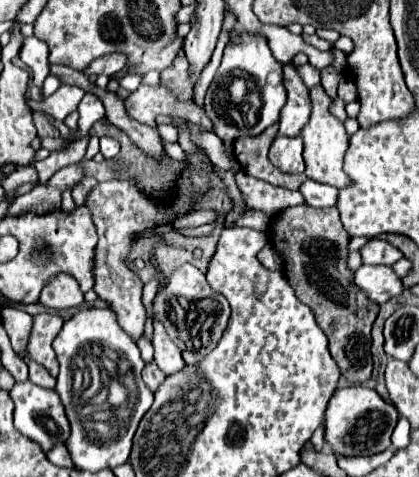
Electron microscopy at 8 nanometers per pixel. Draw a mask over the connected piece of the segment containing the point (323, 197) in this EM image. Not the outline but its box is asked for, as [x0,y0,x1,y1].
[301,180,339,208]

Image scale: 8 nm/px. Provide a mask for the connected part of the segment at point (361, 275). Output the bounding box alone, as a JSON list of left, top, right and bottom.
[355,264,403,304]

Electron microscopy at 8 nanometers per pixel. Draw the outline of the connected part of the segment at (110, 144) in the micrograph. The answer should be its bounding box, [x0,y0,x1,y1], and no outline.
[101,136,121,160]

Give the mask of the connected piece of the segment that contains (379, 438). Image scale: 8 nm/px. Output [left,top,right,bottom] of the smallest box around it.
[325,386,397,456]

